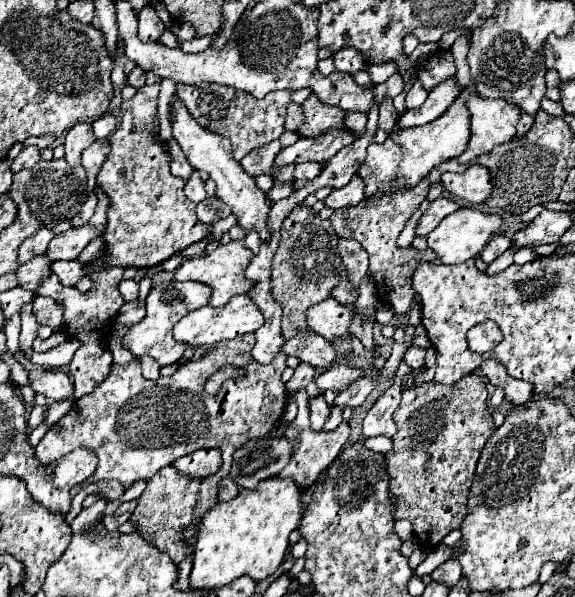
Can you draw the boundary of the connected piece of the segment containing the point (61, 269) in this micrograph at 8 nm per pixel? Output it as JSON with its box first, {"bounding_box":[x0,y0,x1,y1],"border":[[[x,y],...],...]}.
{"bounding_box":[53,260,83,286],"border":[[[77,260],[71,262],[53,262],[53,274],[57,274],[63,286],[75,286],[83,276],[83,264]]]}

